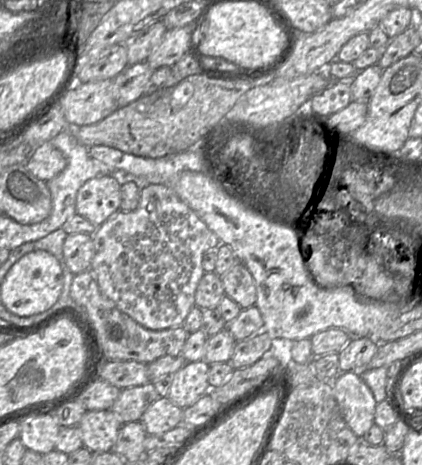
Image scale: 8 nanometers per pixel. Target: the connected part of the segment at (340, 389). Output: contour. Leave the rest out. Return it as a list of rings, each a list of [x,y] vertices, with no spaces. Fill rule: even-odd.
[[[341,372],[332,382],[342,418],[358,438],[374,424],[376,401],[370,388],[354,372]]]

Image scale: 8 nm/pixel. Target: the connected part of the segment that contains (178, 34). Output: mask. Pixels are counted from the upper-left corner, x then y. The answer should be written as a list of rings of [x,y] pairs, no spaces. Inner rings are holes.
[[[189,26],[166,31],[160,44],[146,59],[154,70],[162,66],[172,67],[189,52]]]

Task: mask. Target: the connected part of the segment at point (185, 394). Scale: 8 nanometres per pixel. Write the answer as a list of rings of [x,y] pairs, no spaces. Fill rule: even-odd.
[[[205,360],[185,363],[173,374],[167,398],[181,409],[192,406],[210,390],[208,371]]]

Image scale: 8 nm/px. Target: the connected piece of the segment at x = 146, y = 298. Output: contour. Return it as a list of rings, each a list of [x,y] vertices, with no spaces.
[[[148,184],[140,192],[140,202],[138,207],[131,212],[119,210],[102,225],[97,227],[92,235],[95,245],[95,255],[92,259],[90,271],[94,274],[97,284],[102,294],[113,301],[117,308],[131,317],[138,324],[146,329],[160,331],[169,328],[181,327],[185,322],[189,312],[195,306],[195,293],[205,271],[202,267],[203,255],[207,251],[215,251],[221,244],[219,238],[206,226],[206,224],[193,212],[175,192],[162,184]]]

